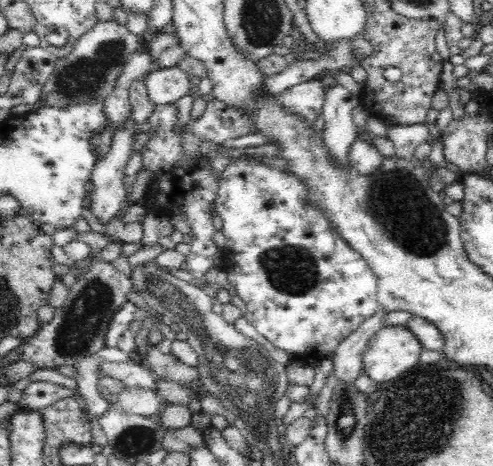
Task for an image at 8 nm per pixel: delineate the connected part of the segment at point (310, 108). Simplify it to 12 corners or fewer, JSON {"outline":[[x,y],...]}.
{"outline":[[315,78],[281,92],[285,111],[320,124],[325,83]]}

